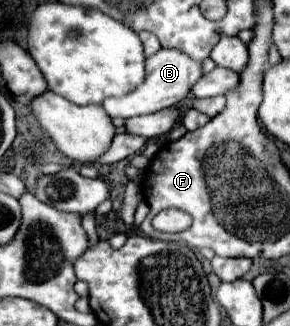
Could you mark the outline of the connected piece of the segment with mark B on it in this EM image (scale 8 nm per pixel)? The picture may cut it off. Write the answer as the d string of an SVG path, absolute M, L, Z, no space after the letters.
M160 49L156 55L146 59L144 71L146 71L146 77L144 77L142 85L138 85L136 89L132 89L124 97L108 97L102 103L104 111L110 117L130 119L130 117L136 117L136 115L148 115L148 113L156 113L160 109L174 107L176 103L180 103L190 93L192 85L200 79L202 63L188 59L186 53L180 53L176 49Z

